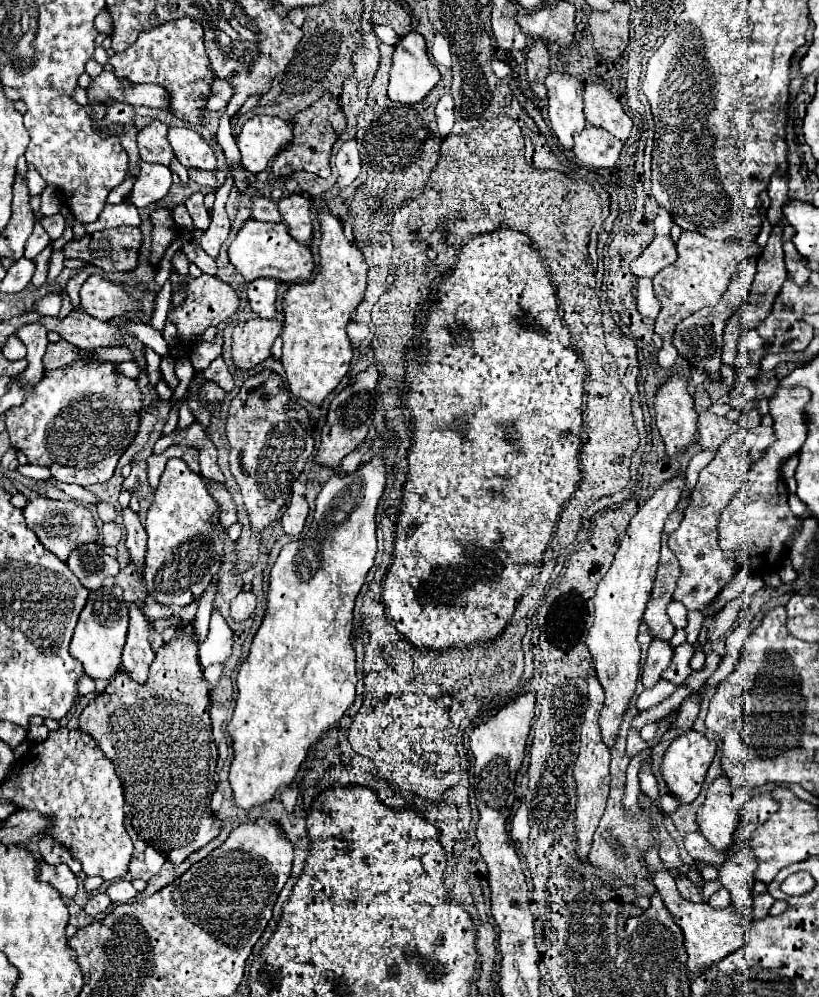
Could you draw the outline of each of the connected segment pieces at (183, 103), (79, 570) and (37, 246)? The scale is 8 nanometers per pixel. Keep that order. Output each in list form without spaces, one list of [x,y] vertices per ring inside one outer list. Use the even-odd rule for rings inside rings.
[[[184,17],[142,31],[132,47],[124,53],[114,53],[108,63],[114,67],[116,77],[128,79],[130,83],[154,83],[164,87],[170,93],[170,115],[192,125],[204,123],[206,99],[210,97],[210,83],[216,75],[204,51],[204,31],[198,19]]]
[[[86,543],[72,551],[68,567],[88,591],[96,591],[106,577],[114,577],[120,571],[116,557],[106,555],[98,543]]]
[[[34,225],[34,231],[30,235],[30,239],[26,241],[26,247],[24,247],[24,257],[26,259],[34,259],[46,245],[50,243],[50,237],[48,233],[42,229],[42,225]]]

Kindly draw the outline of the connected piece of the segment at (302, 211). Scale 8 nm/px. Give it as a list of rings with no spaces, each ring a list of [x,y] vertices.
[[[294,193],[278,203],[282,221],[290,227],[290,235],[300,243],[312,241],[312,217],[310,217],[310,199],[306,195]]]

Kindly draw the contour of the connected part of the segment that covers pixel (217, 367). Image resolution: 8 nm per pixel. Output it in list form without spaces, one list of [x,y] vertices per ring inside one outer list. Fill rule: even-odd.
[[[222,357],[214,359],[212,365],[200,375],[200,379],[208,379],[208,381],[214,381],[216,385],[220,385],[224,391],[232,391],[234,389],[234,381],[232,381],[232,375],[226,367],[226,363],[222,361]]]

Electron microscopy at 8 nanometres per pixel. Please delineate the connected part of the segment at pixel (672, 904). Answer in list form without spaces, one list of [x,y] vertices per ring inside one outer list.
[[[650,847],[646,853],[646,863],[656,871],[654,873],[654,883],[658,887],[658,893],[662,895],[662,901],[668,909],[668,913],[674,917],[674,921],[678,923],[678,927],[682,929],[684,935],[684,947],[688,953],[688,979],[694,981],[700,973],[704,973],[706,969],[710,969],[714,963],[718,963],[720,959],[724,959],[728,953],[736,951],[738,947],[744,945],[746,941],[746,933],[750,923],[740,919],[732,907],[726,909],[714,909],[708,903],[690,903],[686,899],[680,897],[676,883],[672,881],[672,875],[664,869],[662,861],[658,859],[658,849]]]

